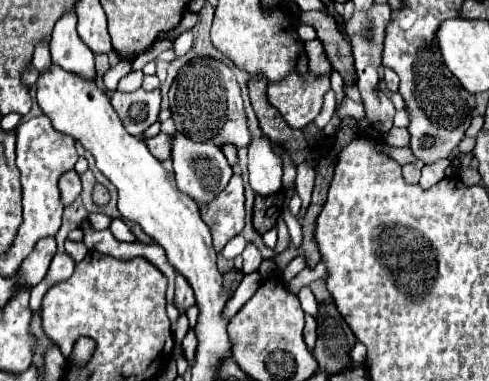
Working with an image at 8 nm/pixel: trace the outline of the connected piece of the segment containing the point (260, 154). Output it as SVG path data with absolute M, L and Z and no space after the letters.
M257 136L249 144L249 184L261 194L269 196L281 190L283 176L283 160L281 154L275 152L273 144L265 136Z

